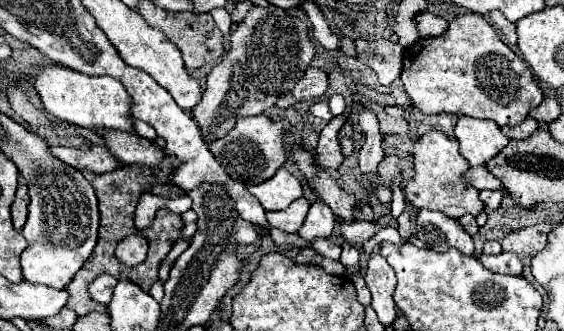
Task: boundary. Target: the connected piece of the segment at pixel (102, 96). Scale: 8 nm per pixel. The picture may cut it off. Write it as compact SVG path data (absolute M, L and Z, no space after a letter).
M42 66L32 72L32 84L42 98L44 110L70 124L90 130L132 130L130 96L110 76L86 76L66 66Z

